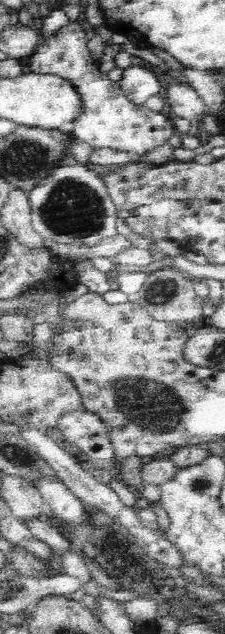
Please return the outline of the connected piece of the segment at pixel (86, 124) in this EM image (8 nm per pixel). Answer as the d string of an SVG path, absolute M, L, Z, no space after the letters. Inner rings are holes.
M69 22L50 36L42 37L35 51L26 59L26 69L36 74L58 75L68 79L83 99L83 113L69 128L73 139L85 141L94 148L109 148L145 155L165 145L176 132L169 116L147 106L137 106L123 92L119 82L111 81L99 70L99 59L91 57L87 36L79 22Z

